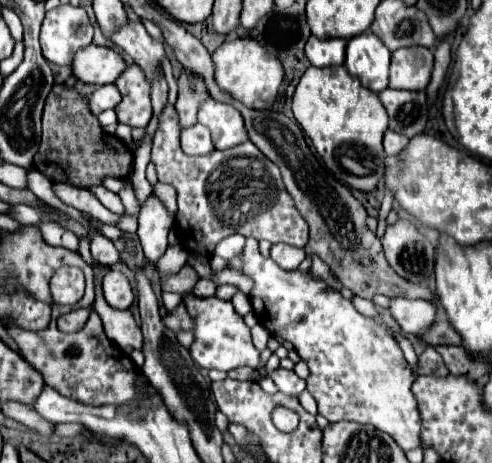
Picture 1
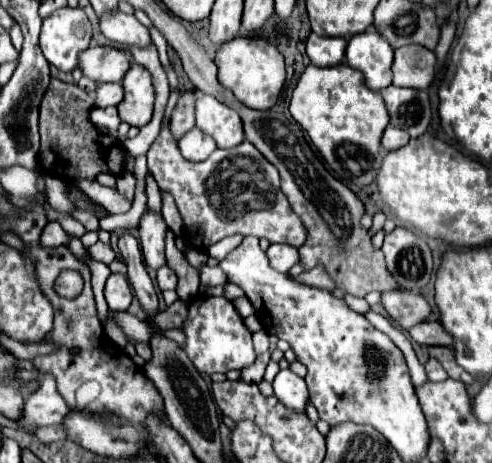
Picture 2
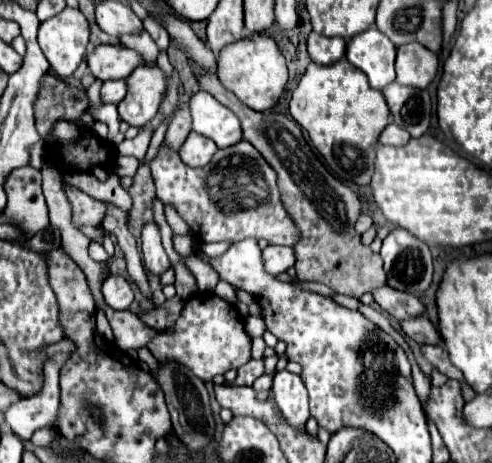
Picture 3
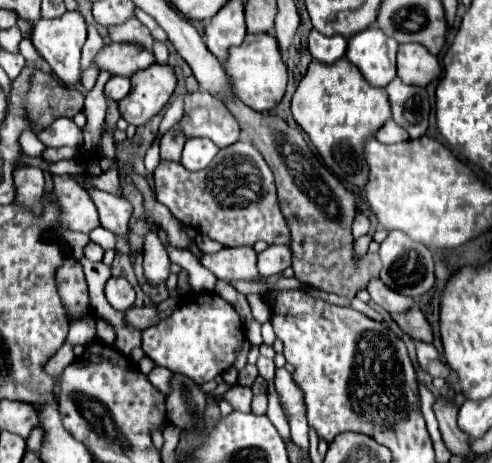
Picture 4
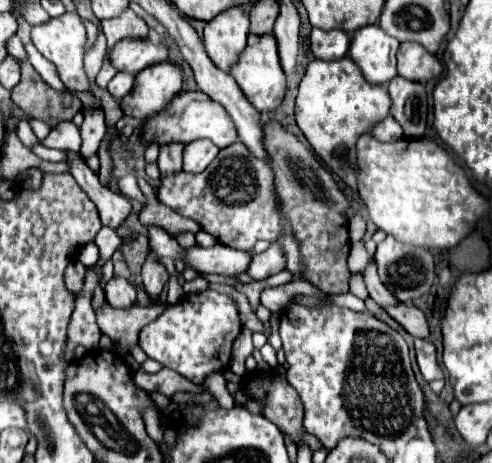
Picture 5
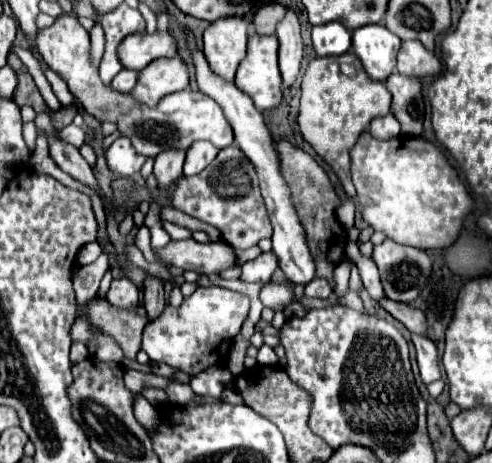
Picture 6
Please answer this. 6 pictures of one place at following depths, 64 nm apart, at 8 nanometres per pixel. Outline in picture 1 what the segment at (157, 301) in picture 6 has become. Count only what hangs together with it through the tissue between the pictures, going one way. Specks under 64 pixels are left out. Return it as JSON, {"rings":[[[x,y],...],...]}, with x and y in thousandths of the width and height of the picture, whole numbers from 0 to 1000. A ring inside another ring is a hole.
{"rings":[[[301,423],[280,467],[280,514],[289,523],[297,557],[313,570],[341,536],[341,501],[350,492],[350,467],[321,423]]]}

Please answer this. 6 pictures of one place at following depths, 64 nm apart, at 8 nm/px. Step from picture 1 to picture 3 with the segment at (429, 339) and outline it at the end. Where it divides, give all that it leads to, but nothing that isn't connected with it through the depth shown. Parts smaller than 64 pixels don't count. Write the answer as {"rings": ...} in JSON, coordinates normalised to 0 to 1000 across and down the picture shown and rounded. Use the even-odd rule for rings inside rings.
{"rings":[[[850,683],[846,691],[841,687],[821,691],[821,695],[813,695],[813,704],[850,743],[890,743],[894,739],[890,713],[882,708],[882,700],[866,683]]]}

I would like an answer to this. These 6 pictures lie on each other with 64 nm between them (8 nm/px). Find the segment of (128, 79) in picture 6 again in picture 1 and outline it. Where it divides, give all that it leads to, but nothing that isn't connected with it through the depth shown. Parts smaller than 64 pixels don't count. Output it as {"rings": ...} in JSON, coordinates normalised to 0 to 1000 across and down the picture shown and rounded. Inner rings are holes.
{"rings":[[[224,181],[224,186],[203,186],[203,190],[191,194],[191,203],[187,203],[183,216],[179,216],[183,242],[187,242],[191,251],[199,251],[203,242],[211,242],[211,238],[220,238],[220,233],[236,233],[240,220],[244,220],[244,212],[248,212],[248,207],[244,207],[244,199],[236,194],[232,181]]]}

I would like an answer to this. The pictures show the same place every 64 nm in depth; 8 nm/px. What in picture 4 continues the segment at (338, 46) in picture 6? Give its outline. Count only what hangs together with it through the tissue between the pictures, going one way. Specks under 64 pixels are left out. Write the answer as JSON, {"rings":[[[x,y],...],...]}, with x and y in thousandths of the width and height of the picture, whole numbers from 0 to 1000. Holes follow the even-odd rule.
{"rings":[[[634,65],[630,86],[626,86],[626,108],[638,130],[659,134],[659,138],[675,138],[703,117],[703,82],[695,82],[687,73],[659,78],[659,73]]]}

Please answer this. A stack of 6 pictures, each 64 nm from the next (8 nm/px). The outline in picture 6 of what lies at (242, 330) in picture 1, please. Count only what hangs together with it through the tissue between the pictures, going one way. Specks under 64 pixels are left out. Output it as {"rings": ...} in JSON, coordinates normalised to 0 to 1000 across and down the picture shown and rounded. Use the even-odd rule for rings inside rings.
{"rings":[[[447,618],[402,622],[390,639],[374,644],[362,665],[341,657],[333,674],[293,708],[289,756],[309,782],[333,782],[382,812],[398,812],[431,790],[455,790],[472,734],[488,717],[504,670],[508,648],[496,635]]]}

